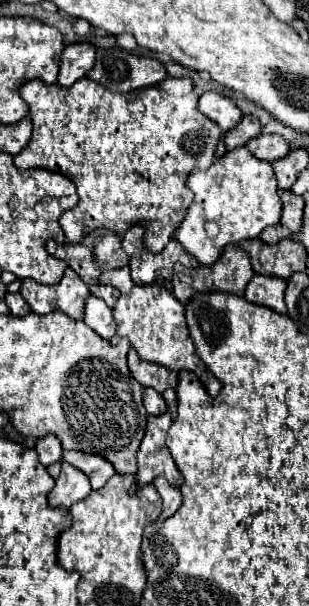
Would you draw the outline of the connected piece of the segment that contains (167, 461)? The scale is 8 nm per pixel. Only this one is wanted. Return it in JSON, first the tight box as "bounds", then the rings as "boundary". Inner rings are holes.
{"bounds":[135,415,183,487],"boundary":[[[149,415],[147,417],[147,431],[141,441],[141,447],[137,451],[137,463],[139,471],[135,475],[137,485],[145,487],[149,485],[155,477],[165,475],[165,479],[173,485],[179,487],[183,483],[183,477],[179,469],[175,467],[175,461],[165,447],[165,435],[167,429],[171,427],[171,415]]]}

